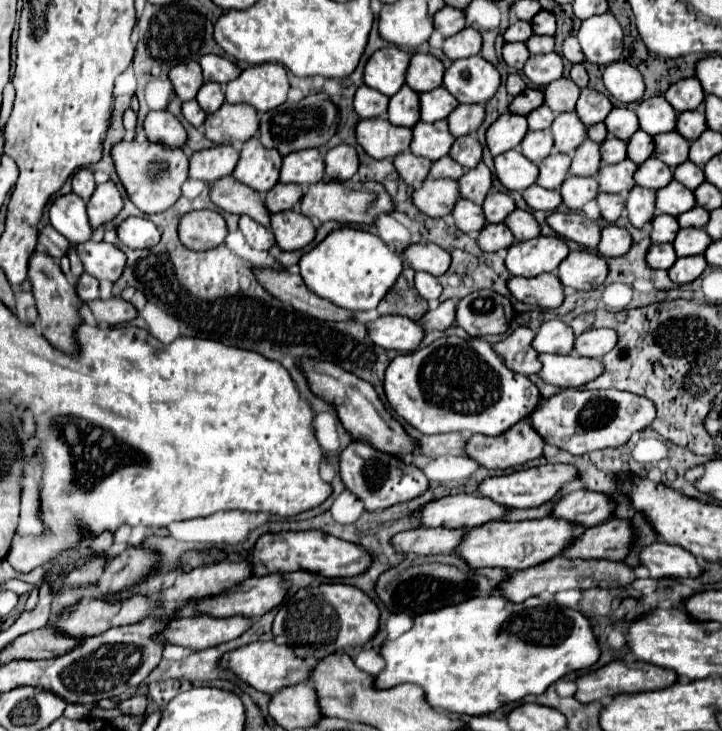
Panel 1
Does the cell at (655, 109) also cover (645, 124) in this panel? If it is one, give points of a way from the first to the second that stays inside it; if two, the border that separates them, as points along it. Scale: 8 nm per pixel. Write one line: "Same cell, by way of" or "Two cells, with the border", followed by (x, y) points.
Same cell, by way of (652, 117)

